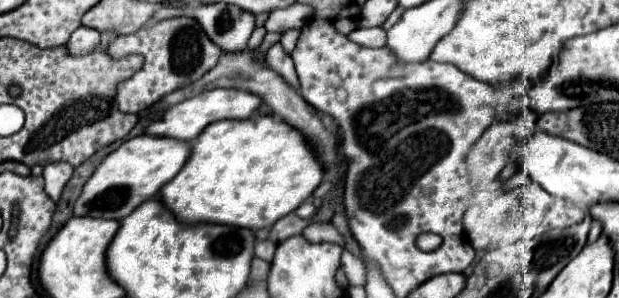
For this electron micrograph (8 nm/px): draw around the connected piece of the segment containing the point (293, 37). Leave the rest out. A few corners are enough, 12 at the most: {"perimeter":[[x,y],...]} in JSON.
{"perimeter":[[300,28],[282,32],[280,44],[288,54],[296,46]]}

